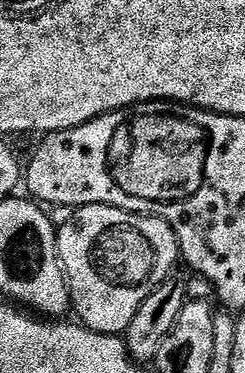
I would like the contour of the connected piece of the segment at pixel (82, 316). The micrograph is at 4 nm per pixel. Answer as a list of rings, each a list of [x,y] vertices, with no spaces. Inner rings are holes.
[[[100,204],[80,208],[72,216],[75,217],[57,232],[59,263],[71,290],[71,308],[79,315],[76,317],[83,327],[97,334],[123,336],[129,322],[133,322],[133,314],[141,310],[141,302],[145,302],[145,298],[149,298],[149,294],[153,294],[153,290],[176,271],[175,263],[180,263],[175,231],[156,216],[139,216],[135,212]]]

